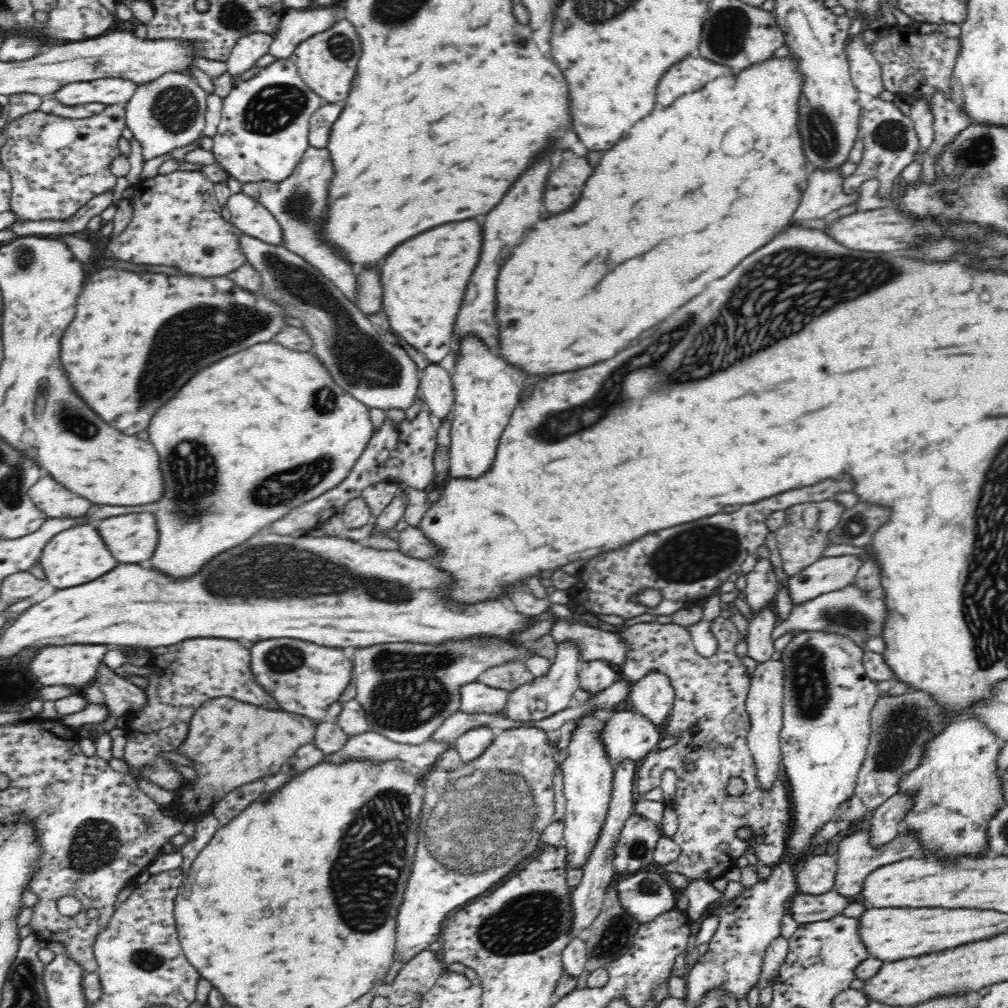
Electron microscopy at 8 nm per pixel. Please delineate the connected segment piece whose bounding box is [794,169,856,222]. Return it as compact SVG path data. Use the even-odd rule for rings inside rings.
M816 169L807 178L800 206L794 214L794 220L829 219L829 214L842 206L852 205L856 200L842 191L842 178L838 171L820 171Z

